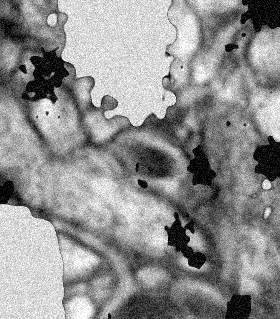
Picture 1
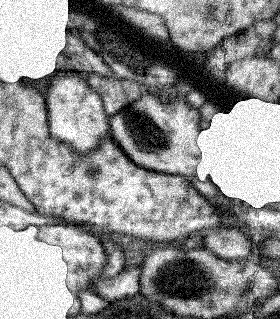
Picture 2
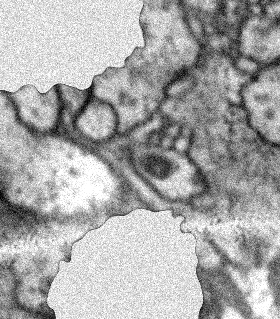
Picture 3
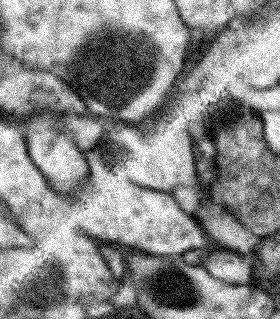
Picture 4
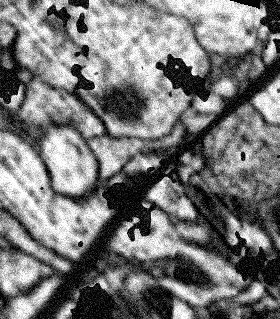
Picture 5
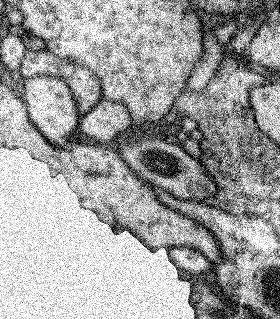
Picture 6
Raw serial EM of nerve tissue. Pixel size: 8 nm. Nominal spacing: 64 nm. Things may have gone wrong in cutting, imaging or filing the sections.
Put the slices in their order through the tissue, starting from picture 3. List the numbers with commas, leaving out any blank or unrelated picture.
3, 6, 1, 5, 2, 4

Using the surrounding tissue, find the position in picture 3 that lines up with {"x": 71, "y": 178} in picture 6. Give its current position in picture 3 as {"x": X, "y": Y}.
{"x": 58, "y": 179}

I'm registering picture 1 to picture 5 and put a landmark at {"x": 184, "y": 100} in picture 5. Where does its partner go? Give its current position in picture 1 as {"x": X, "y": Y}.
{"x": 180, "y": 73}

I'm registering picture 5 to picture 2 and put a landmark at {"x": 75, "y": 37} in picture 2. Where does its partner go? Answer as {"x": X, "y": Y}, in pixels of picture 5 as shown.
{"x": 70, "y": 99}

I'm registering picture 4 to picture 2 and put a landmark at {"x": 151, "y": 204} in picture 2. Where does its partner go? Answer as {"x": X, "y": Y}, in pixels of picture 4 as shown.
{"x": 146, "y": 219}

